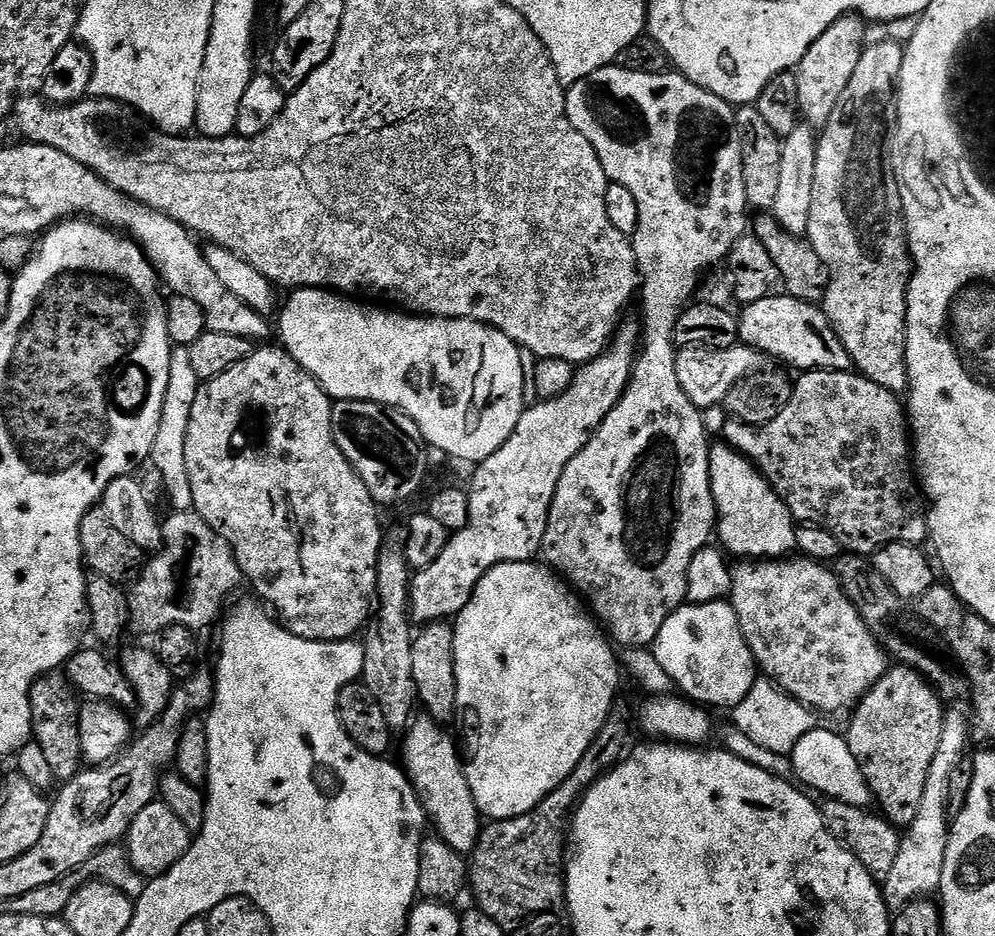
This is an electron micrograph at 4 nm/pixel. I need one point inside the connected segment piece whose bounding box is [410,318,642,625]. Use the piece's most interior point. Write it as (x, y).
(511, 493)

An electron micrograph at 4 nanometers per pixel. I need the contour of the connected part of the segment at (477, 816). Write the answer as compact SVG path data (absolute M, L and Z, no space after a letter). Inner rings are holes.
M435 718L413 719L403 733L403 771L416 789L427 819L436 823L435 831L455 852L470 854L475 850L482 831L482 813L476 805L474 794L468 781L466 764L460 761L460 752L447 732L445 725Z

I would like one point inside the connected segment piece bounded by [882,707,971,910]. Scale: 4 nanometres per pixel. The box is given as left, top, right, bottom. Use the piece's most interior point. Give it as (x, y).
(917, 871)

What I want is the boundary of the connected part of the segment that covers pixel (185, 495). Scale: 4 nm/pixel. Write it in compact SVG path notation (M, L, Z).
M184 346L175 347L171 354L166 402L162 402L162 422L158 422L158 438L154 438L150 464L156 467L156 472L168 491L168 500L173 504L171 507L178 512L193 511L194 494L190 494L190 474L186 474L186 434L190 430L190 410L194 410L194 398L201 383L190 364L189 349Z

